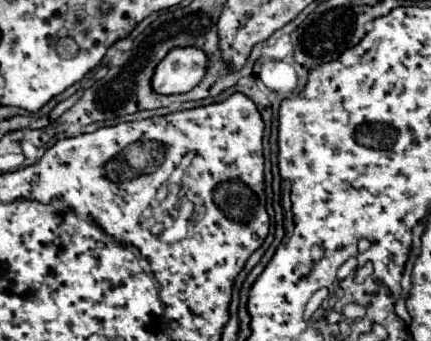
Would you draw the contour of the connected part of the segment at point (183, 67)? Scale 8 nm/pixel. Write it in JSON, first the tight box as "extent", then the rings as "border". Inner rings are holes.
{"extent":[151,46,209,96],"border":[[[197,46],[171,48],[167,56],[155,66],[151,90],[163,96],[185,94],[205,78],[207,64],[209,56]]]}

